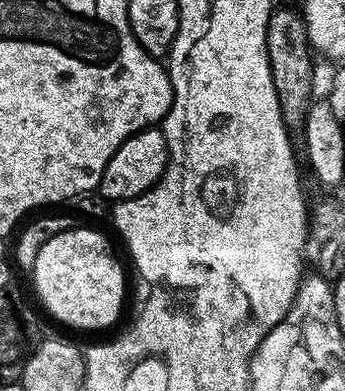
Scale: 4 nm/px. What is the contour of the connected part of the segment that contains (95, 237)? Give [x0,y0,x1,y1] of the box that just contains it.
[31,226,125,328]

